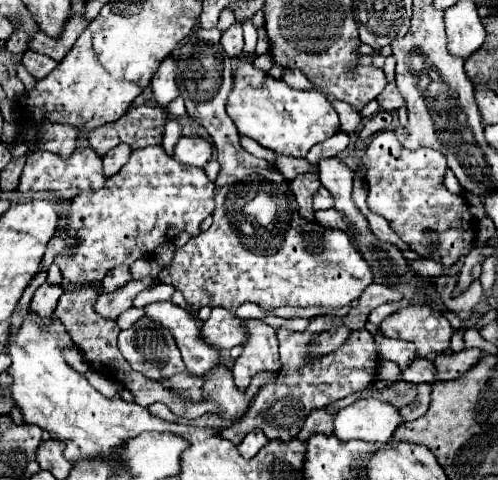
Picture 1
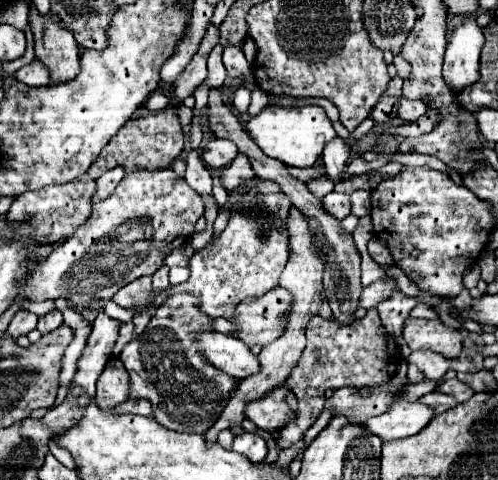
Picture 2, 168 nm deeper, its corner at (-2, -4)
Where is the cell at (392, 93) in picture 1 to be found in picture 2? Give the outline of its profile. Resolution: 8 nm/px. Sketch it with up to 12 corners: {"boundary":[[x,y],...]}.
{"boundary":[[401,99],[399,117],[407,123],[427,113],[423,101]]}

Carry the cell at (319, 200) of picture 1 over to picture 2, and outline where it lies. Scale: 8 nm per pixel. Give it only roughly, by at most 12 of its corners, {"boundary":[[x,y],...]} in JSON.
{"boundary":[[345,193],[323,197],[327,213],[337,219],[351,215],[351,199]]}

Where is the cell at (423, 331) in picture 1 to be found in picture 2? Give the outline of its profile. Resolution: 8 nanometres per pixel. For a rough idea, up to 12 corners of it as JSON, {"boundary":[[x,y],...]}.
{"boundary":[[407,319],[403,339],[413,351],[459,357],[463,337],[441,319]]}

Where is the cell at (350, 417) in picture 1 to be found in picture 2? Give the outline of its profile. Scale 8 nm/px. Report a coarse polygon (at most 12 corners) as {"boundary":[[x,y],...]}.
{"boundary":[[397,401],[363,425],[383,441],[417,435],[435,411]]}

